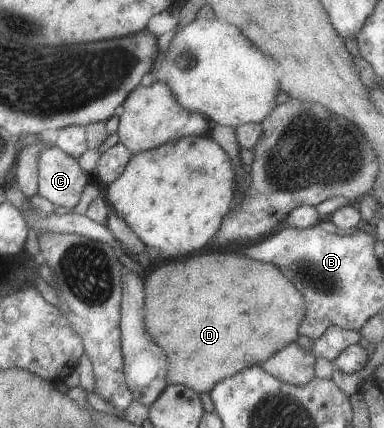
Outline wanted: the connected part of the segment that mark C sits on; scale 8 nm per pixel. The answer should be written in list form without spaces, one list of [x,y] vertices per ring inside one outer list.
[[[56,146],[46,147],[42,151],[39,160],[39,193],[46,197],[48,202],[51,202],[55,207],[62,207],[66,210],[73,209],[82,198],[80,192],[82,192],[86,182],[88,180],[86,180],[84,172],[80,170],[76,159],[64,154]]]

